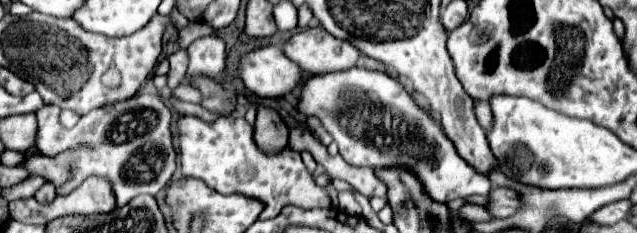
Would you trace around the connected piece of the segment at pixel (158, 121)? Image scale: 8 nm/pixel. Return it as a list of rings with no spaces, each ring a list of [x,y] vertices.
[[[158,94],[138,96],[134,108],[128,106],[128,100],[110,104],[106,108],[96,108],[82,116],[70,130],[62,128],[58,122],[60,108],[42,106],[34,114],[38,120],[34,148],[42,156],[56,158],[62,152],[76,154],[76,160],[70,164],[70,178],[64,182],[64,186],[56,188],[56,196],[70,194],[88,176],[104,176],[112,184],[118,208],[140,194],[158,194],[166,188],[176,170],[176,152],[172,148],[170,134],[170,110],[164,106]]]

